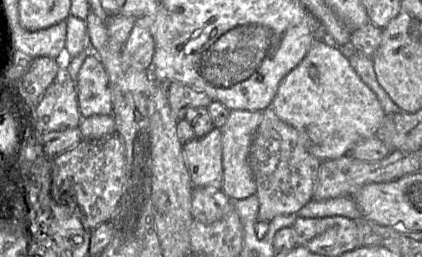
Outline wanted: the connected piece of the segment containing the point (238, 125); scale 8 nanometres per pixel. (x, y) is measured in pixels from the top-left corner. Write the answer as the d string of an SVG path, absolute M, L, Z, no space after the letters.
M230 110L225 124L220 127L223 162L222 191L230 200L244 199L256 193L256 182L249 164L249 150L261 122L262 113L262 111Z

